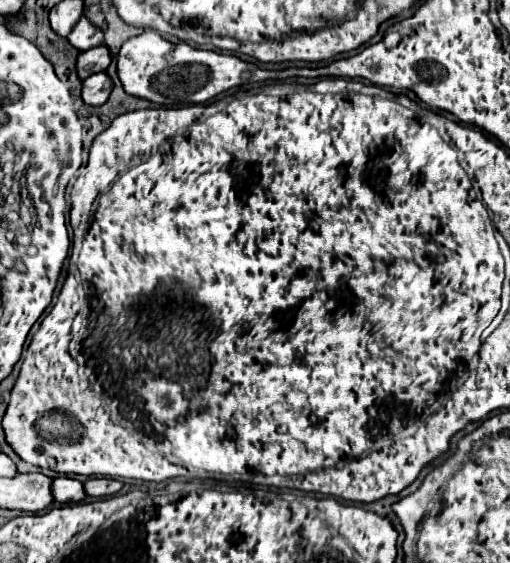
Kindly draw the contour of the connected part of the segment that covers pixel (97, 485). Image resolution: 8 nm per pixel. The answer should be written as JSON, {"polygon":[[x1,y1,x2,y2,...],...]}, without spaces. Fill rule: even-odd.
{"polygon":[[92,478,84,482,84,490,88,496,92,498,100,498,100,496,110,496,122,490,122,482,114,480,114,478]]}

